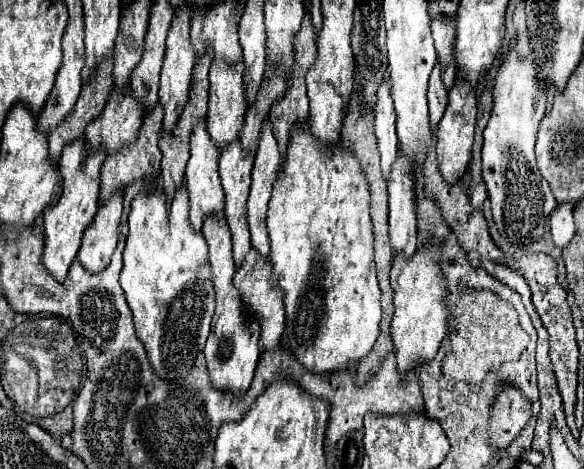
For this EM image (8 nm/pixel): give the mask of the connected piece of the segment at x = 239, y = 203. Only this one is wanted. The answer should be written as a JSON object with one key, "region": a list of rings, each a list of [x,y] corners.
{"region":[[[235,141],[233,145],[227,145],[221,153],[219,159],[219,177],[221,177],[221,185],[225,191],[225,219],[231,231],[231,241],[233,241],[233,257],[235,257],[235,267],[241,269],[245,255],[251,249],[251,241],[249,241],[249,227],[247,227],[247,217],[245,217],[245,205],[249,199],[249,187],[251,187],[251,167],[253,167],[253,157],[247,157],[239,145],[239,141]]]}

